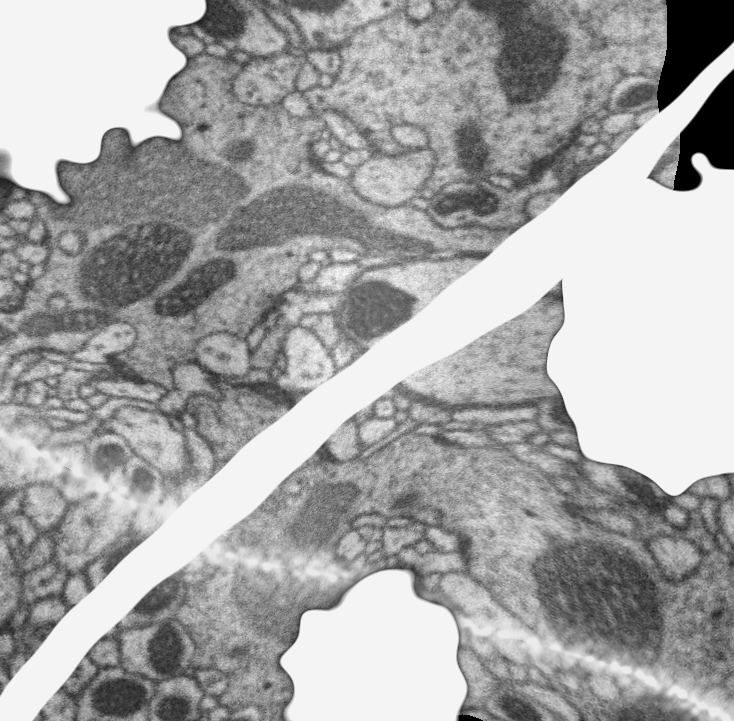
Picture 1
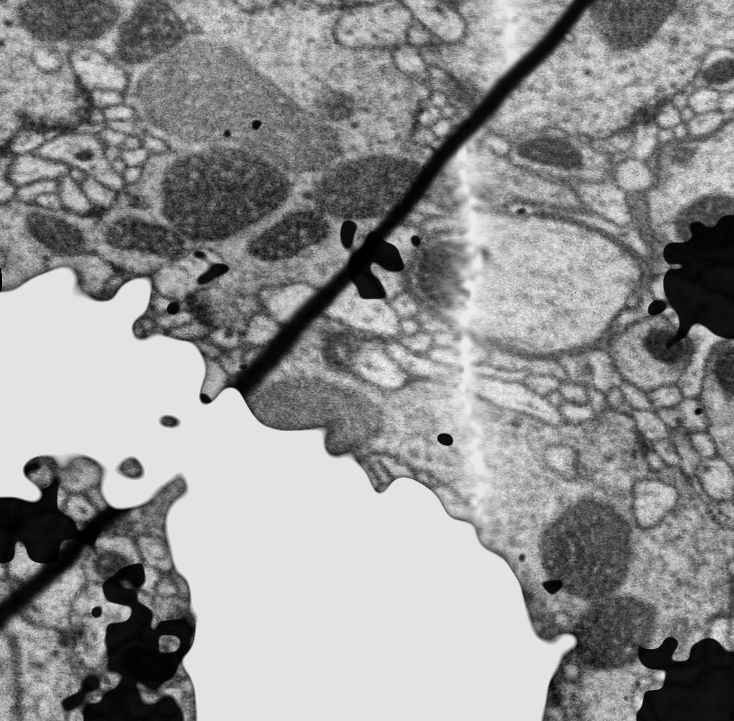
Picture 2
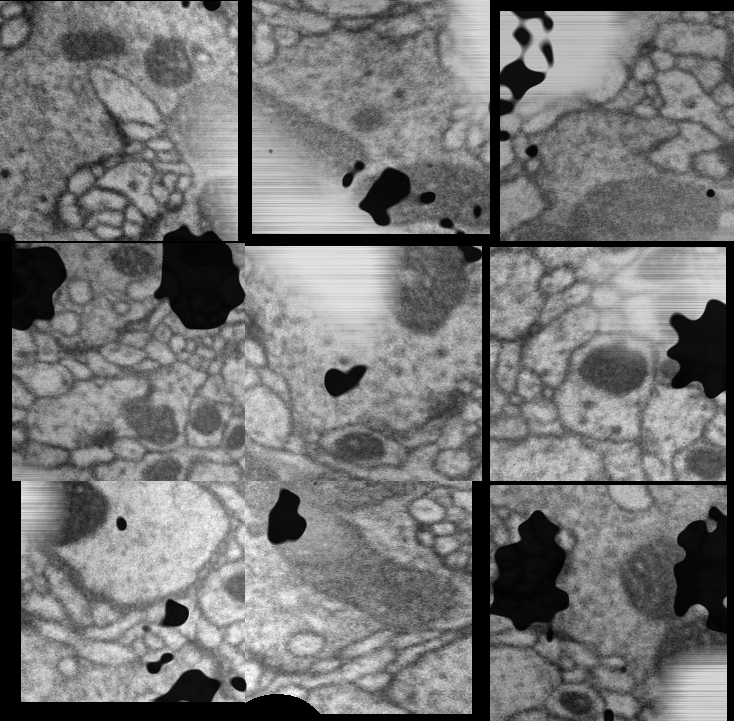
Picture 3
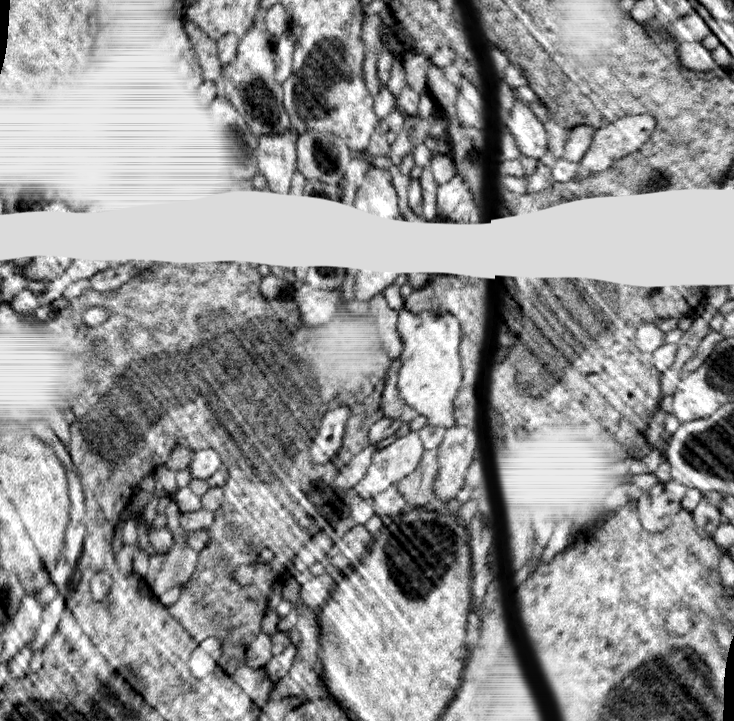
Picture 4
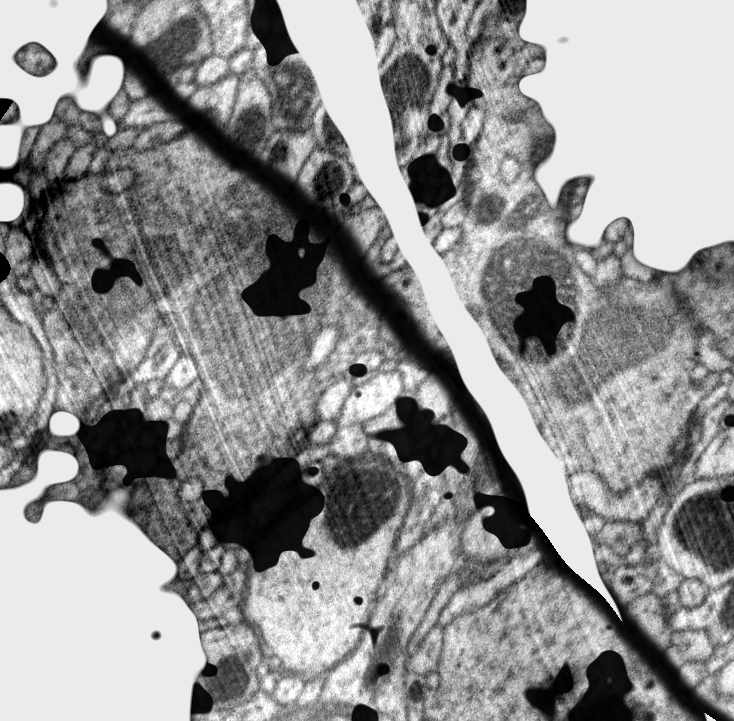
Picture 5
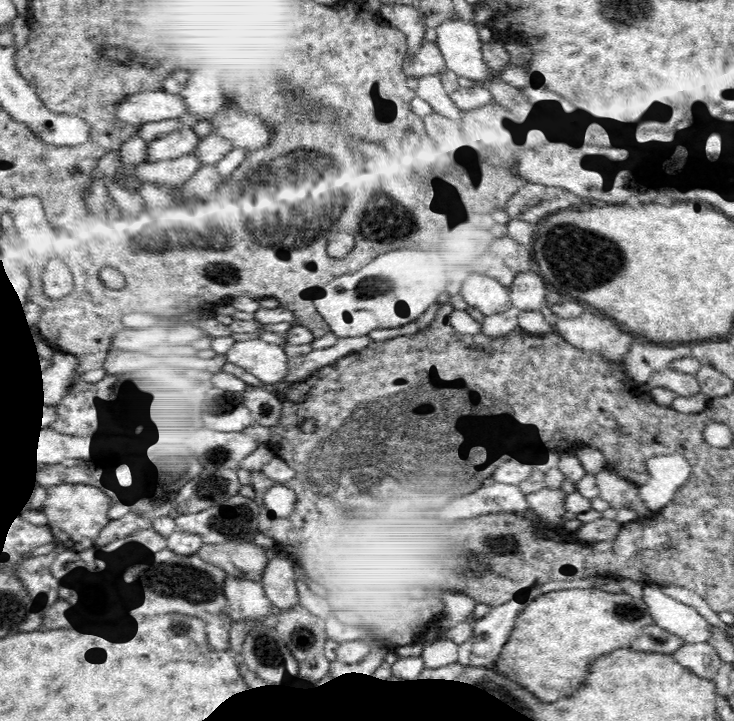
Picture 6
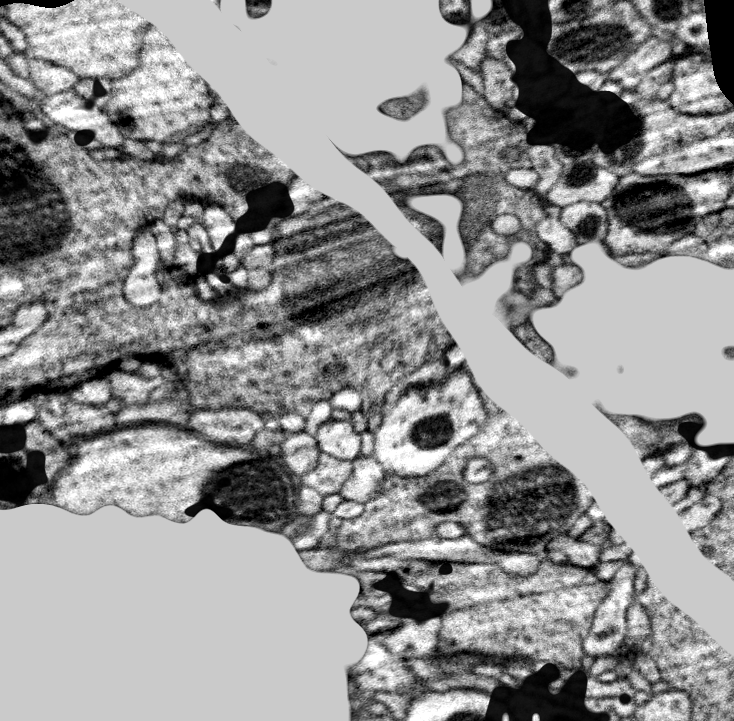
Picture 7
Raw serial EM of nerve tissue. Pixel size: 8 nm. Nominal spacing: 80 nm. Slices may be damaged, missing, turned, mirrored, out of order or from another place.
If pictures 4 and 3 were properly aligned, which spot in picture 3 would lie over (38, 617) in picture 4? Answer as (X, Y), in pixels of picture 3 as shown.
(583, 664)

